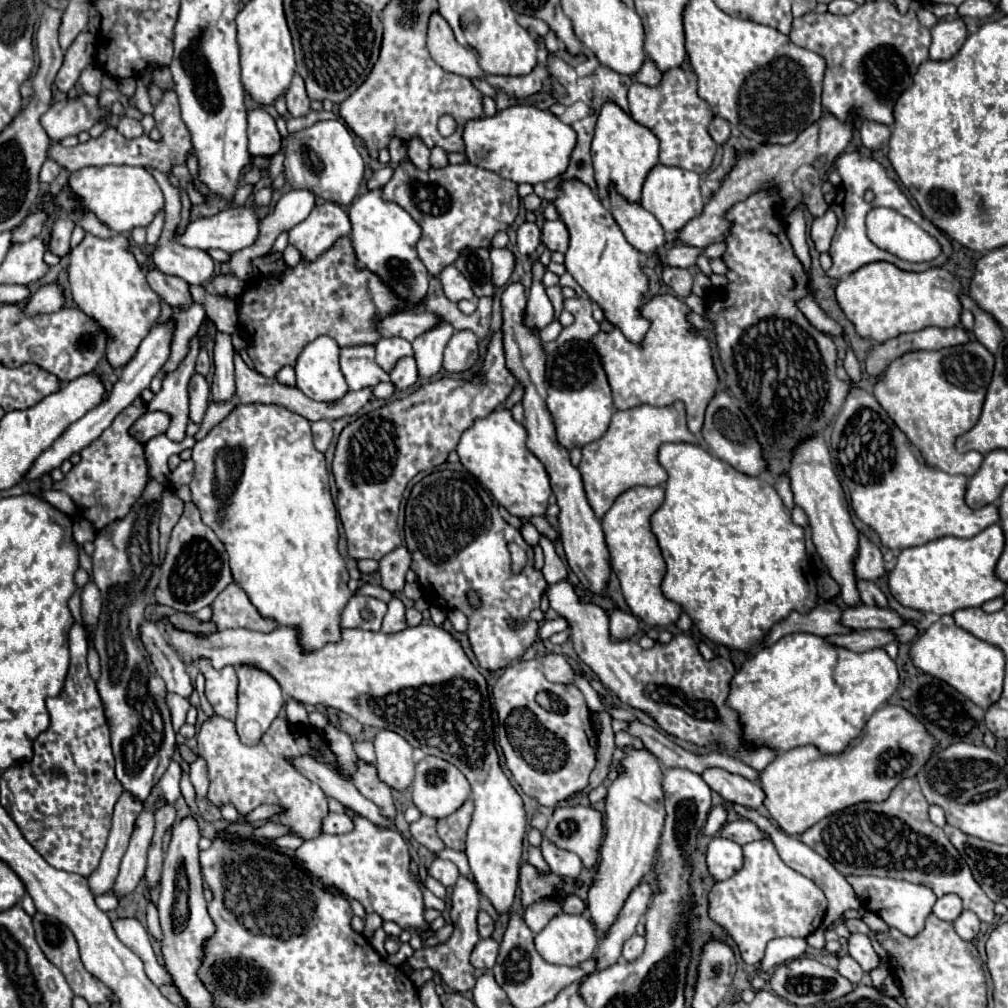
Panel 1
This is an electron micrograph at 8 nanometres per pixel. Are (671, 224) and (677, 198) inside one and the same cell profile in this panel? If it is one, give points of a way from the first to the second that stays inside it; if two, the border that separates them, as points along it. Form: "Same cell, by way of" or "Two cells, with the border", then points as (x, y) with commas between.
Same cell, by way of (672, 223)

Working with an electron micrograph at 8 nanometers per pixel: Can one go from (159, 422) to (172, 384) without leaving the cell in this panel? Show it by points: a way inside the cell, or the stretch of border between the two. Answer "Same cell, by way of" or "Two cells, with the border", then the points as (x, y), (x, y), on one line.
Two cells, with the border (146, 412), (162, 411), (169, 415), (169, 428), (165, 434)

